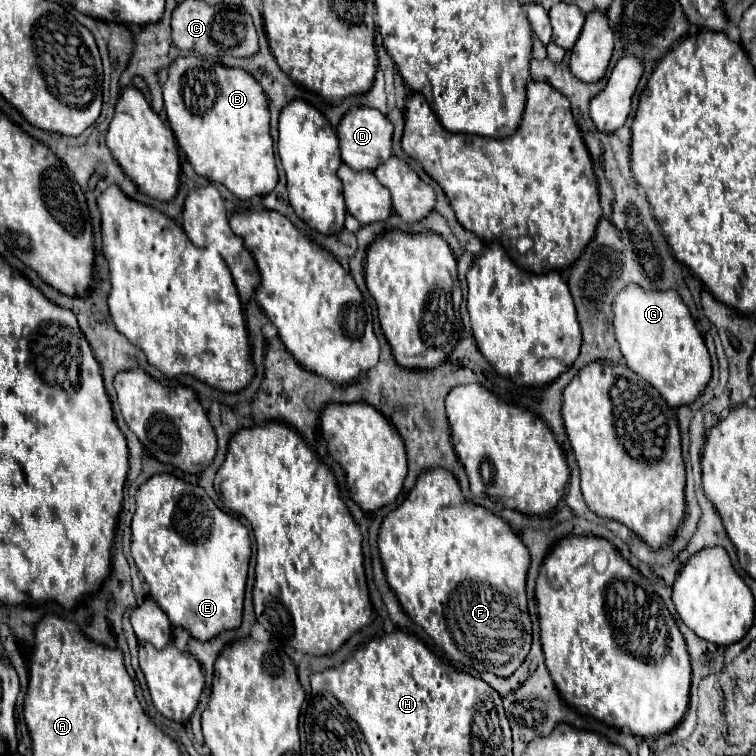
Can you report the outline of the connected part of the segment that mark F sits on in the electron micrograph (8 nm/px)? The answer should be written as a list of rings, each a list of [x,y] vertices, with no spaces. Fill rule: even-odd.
[[[428,468],[418,476],[402,506],[384,518],[378,534],[378,550],[386,580],[400,606],[428,632],[442,652],[478,672],[492,672],[502,678],[514,674],[532,642],[532,624],[524,592],[530,552],[508,522],[482,506],[466,502],[450,470]]]

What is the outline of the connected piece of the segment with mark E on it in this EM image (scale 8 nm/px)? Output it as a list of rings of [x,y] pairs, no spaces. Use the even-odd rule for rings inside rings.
[[[154,474],[136,492],[136,512],[130,528],[132,558],[150,586],[150,596],[166,612],[172,626],[186,628],[198,640],[210,640],[224,630],[240,626],[250,536],[238,518],[222,512],[200,486],[192,486],[174,474]]]

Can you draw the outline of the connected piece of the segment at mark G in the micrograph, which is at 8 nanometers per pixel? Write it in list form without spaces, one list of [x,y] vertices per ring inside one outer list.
[[[628,284],[614,298],[614,334],[630,370],[646,378],[670,406],[692,404],[712,376],[708,348],[690,310],[674,290],[644,290]]]

